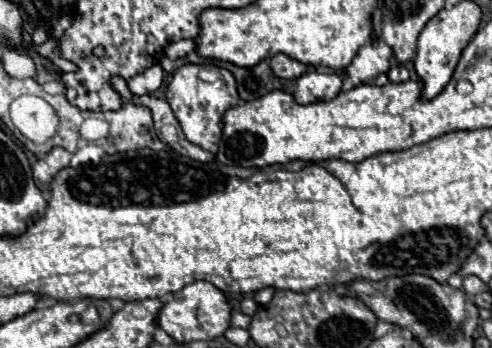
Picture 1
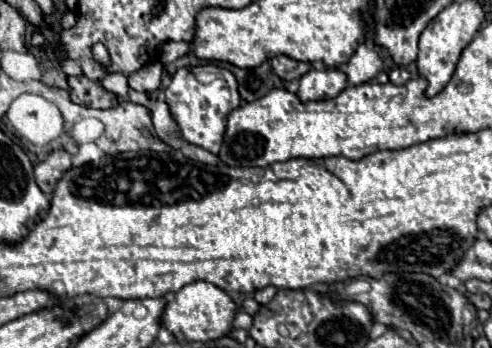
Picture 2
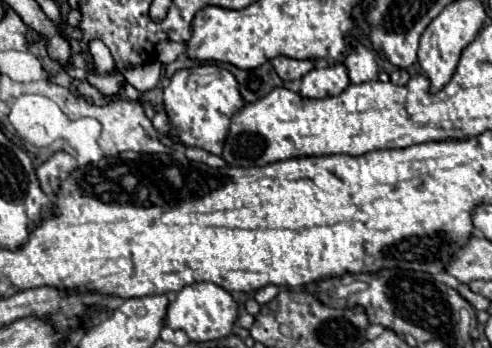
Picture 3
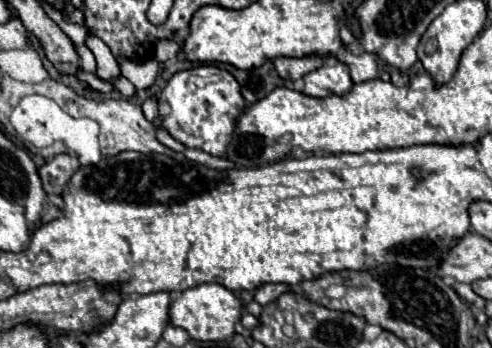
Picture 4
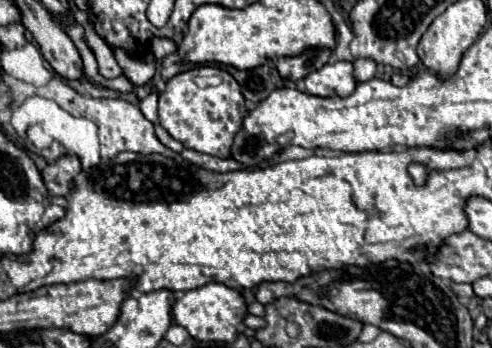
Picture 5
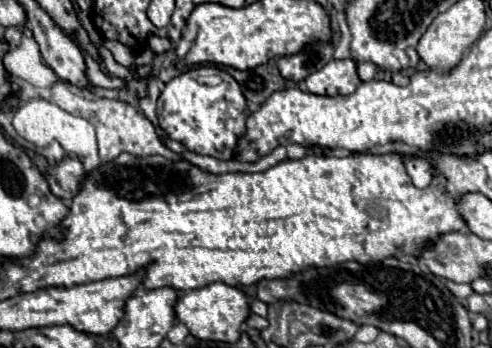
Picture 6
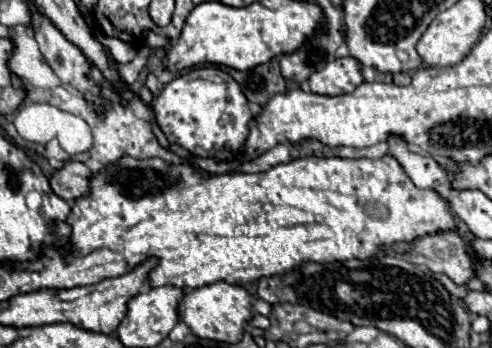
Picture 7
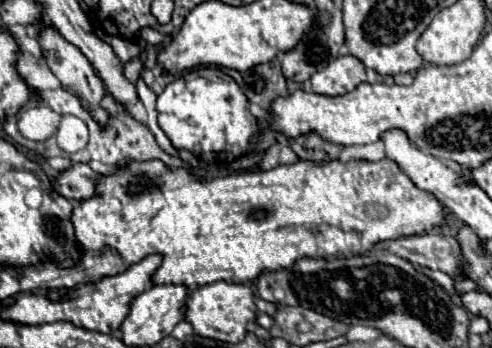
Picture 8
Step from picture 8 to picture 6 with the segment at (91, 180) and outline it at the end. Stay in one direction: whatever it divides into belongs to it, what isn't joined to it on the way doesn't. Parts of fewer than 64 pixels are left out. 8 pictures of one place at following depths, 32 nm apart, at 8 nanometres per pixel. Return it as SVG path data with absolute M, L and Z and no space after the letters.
M66 158L58 166L52 166L46 174L52 194L66 202L80 192L84 176L86 176L86 170L78 158Z

